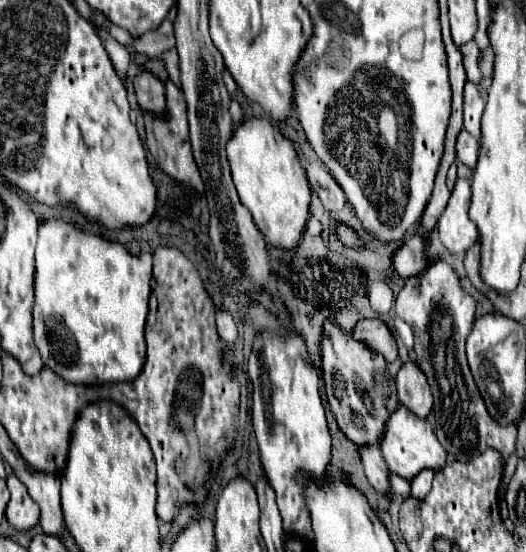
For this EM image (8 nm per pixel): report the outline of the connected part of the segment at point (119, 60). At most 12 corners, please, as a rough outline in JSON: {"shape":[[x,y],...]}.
{"shape":[[105,29],[99,37],[119,77],[133,63],[131,51],[121,47]]}

